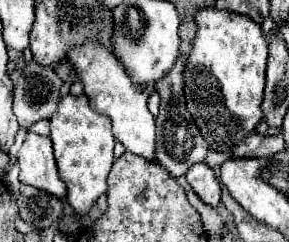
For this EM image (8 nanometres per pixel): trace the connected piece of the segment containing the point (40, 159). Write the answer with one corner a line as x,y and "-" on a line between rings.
28,131
22,149
18,151
18,163
20,163
20,183
44,189
60,199
66,197
66,185
58,177
50,137
42,137

